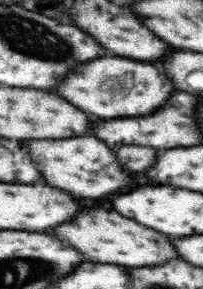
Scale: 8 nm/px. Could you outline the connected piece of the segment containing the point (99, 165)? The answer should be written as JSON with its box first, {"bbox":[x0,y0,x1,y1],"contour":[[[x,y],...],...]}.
{"bbox":[27,136,137,198],"contour":[[[93,136],[67,140],[27,140],[27,150],[31,150],[31,162],[43,170],[45,182],[51,182],[51,186],[59,186],[75,196],[103,198],[105,194],[131,190],[137,184],[137,176],[121,170],[115,152]]]}

